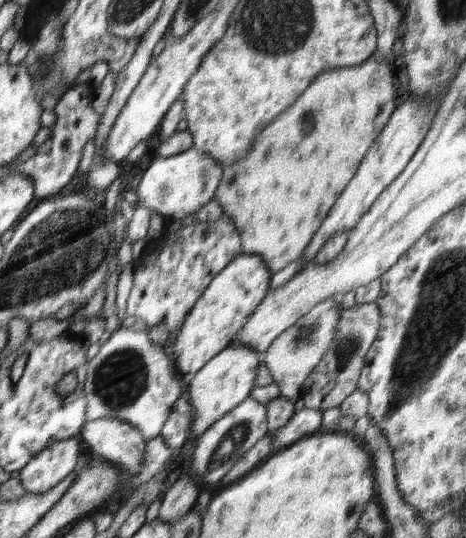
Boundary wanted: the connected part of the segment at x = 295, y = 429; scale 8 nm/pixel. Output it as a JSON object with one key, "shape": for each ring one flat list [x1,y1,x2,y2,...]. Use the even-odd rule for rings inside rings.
{"shape":[[302,409,294,413,290,422,276,431,268,432,272,434,272,448,270,456,276,454,286,447,290,447,297,441,311,436,312,432,322,426,323,413,319,409]]}

